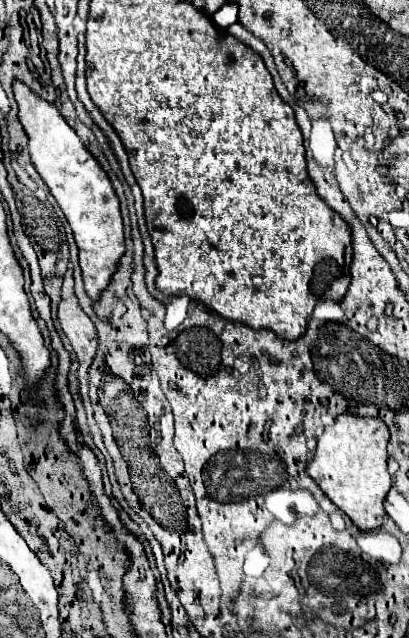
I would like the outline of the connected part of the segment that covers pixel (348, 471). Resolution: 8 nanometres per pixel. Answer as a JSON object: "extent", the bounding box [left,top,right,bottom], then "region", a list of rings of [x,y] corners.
{"extent":[308,413,392,531],"region":[[[342,413],[336,417],[336,423],[326,427],[318,437],[314,459],[308,463],[310,477],[320,485],[328,499],[362,531],[378,529],[386,515],[384,499],[392,487],[386,453],[388,439],[390,433],[382,419]]]}

